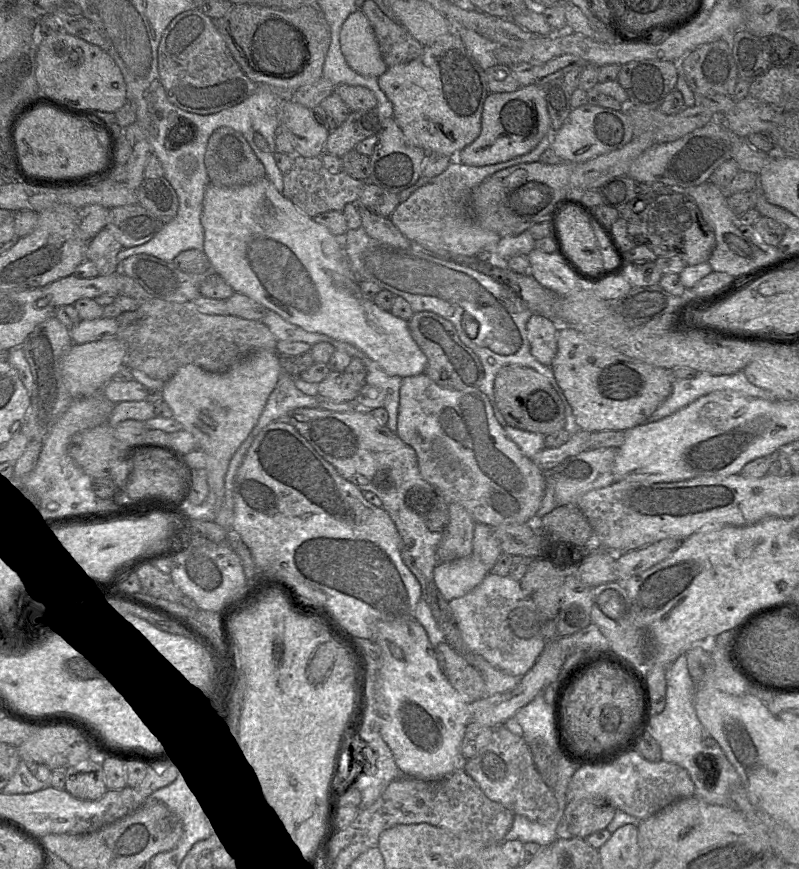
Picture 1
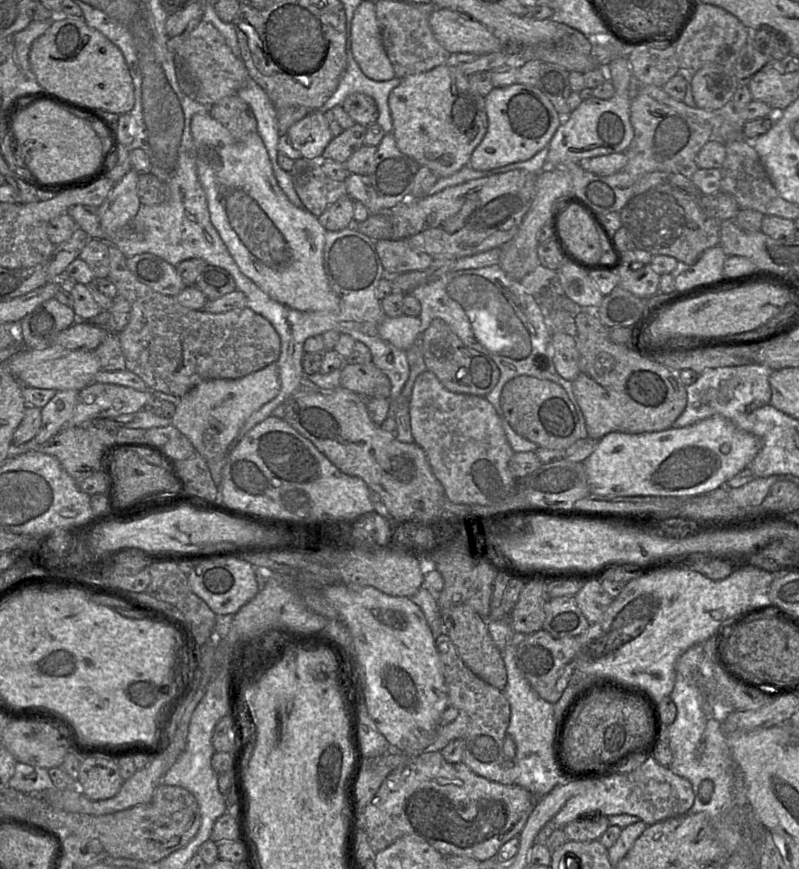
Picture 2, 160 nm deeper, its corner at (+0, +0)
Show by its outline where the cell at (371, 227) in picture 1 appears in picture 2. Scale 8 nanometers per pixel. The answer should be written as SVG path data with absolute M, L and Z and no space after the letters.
M379 239L376 251L384 270L390 275L424 270L434 261L433 256L410 247L402 240Z

